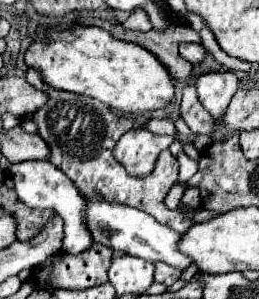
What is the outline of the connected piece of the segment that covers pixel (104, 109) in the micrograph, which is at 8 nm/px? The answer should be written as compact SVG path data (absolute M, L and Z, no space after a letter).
M34 68L26 70L26 80L38 90L44 90L50 94L50 102L34 114L38 124L38 134L48 142L52 150L52 158L50 158L52 164L58 166L76 186L82 186L82 184L90 186L108 202L122 202L126 206L134 206L180 234L192 226L192 220L186 218L180 210L168 210L164 206L164 196L168 194L172 184L178 182L178 160L170 152L164 150L158 156L156 168L144 178L134 178L126 174L122 164L118 164L116 158L112 156L112 148L118 142L118 138L124 132L136 126L142 126L146 122L144 116L136 116L136 118L118 116L110 112L106 104L94 98L86 98L80 94L64 92L64 90L54 90L52 86L46 88L46 84L42 82L42 76L38 76Z

